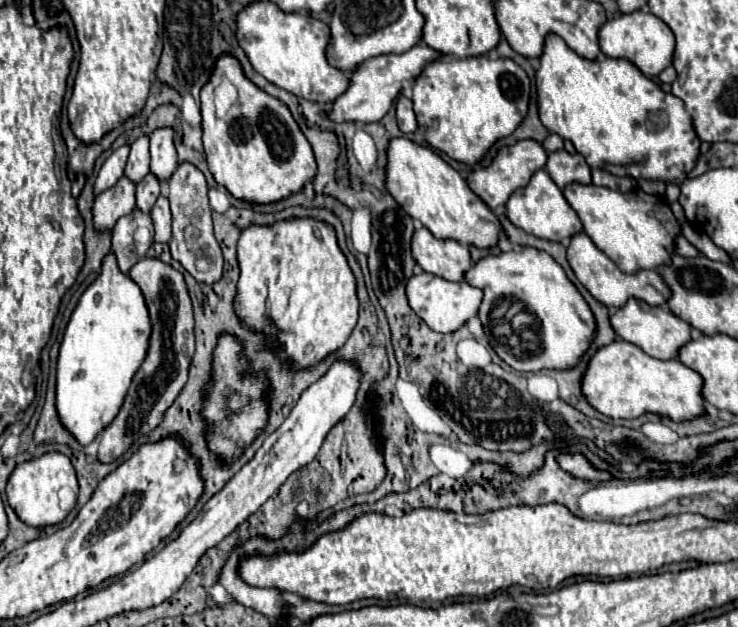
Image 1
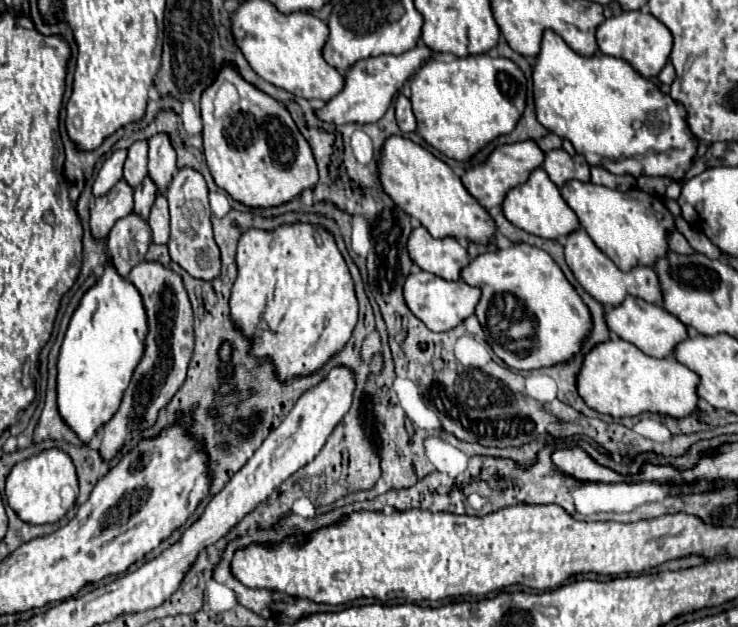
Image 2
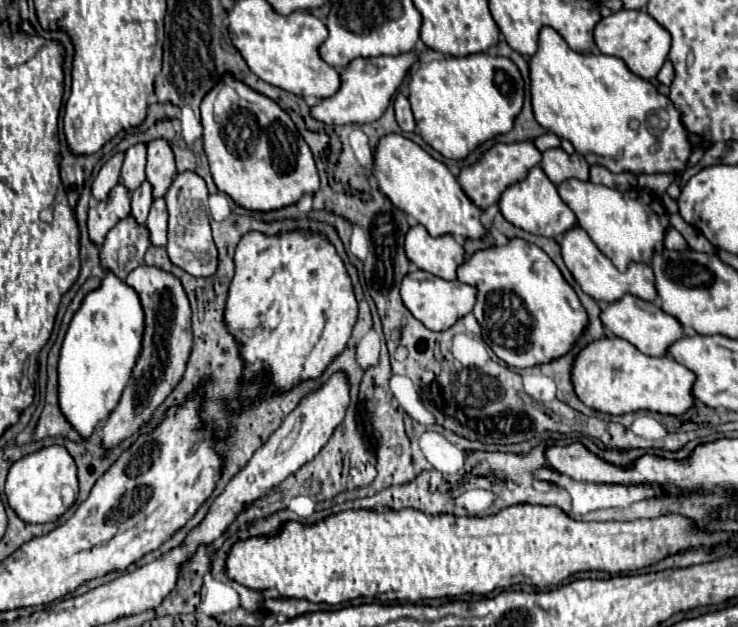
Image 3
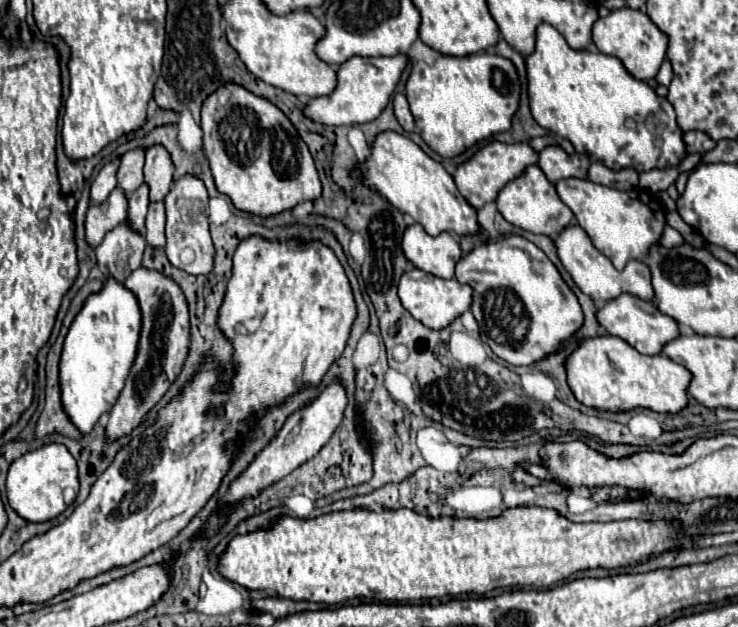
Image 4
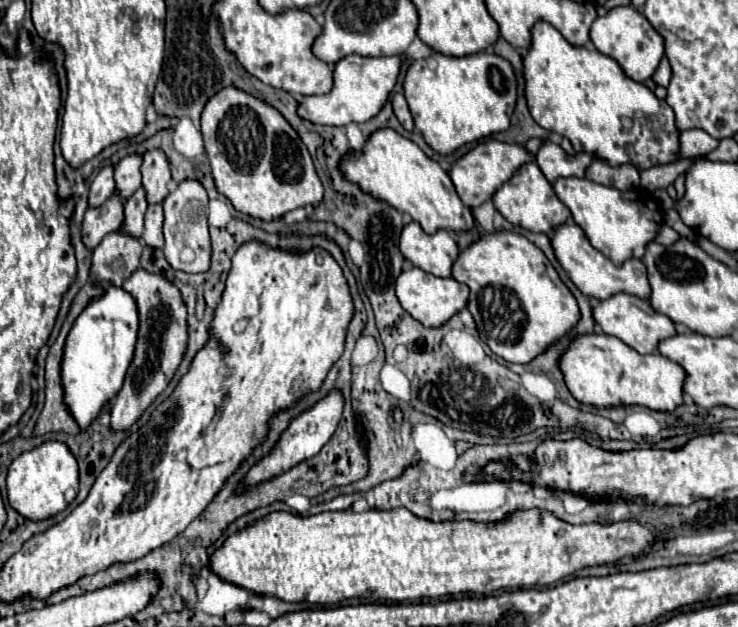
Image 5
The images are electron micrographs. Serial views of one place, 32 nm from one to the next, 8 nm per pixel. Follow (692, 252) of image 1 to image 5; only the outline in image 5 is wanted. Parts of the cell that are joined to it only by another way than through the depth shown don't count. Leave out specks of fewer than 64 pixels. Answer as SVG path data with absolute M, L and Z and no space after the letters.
M662 224L660 226L660 230L658 230L658 234L656 234L656 242L658 244L672 244L672 240L678 240L680 236L670 228L670 226L666 226L666 224Z

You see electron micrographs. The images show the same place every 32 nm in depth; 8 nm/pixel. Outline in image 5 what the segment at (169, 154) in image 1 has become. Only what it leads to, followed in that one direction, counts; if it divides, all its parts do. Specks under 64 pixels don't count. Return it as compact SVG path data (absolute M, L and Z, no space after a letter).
M152 150L146 152L142 158L142 186L146 190L148 204L160 204L168 196L168 182L170 182L170 168L168 160L164 160L164 152Z

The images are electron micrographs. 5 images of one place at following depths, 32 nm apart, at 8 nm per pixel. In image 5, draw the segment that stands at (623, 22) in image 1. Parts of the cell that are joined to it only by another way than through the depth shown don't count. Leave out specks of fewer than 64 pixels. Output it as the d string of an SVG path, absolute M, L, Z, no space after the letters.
M618 6L608 10L604 16L598 16L590 28L590 40L598 52L614 58L624 74L636 82L648 80L664 56L664 40L648 24L648 20L630 6Z

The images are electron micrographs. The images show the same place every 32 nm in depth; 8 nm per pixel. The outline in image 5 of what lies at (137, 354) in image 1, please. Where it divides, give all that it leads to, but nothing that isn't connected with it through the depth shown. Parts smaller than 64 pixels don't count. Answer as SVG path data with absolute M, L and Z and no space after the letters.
M110 286L102 298L92 300L86 310L76 318L64 348L62 358L62 382L64 382L64 400L74 420L84 430L90 426L108 400L116 398L124 374L132 360L132 348L136 344L138 332L138 312L132 296L122 288Z

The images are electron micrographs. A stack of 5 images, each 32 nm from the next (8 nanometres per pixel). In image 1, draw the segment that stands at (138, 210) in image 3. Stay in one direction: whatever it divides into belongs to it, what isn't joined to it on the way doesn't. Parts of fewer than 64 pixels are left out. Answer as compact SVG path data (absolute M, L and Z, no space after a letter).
M148 174L148 176L136 186L136 208L138 208L140 212L148 214L158 196L160 196L160 184L158 184L158 180L156 180L152 174Z

